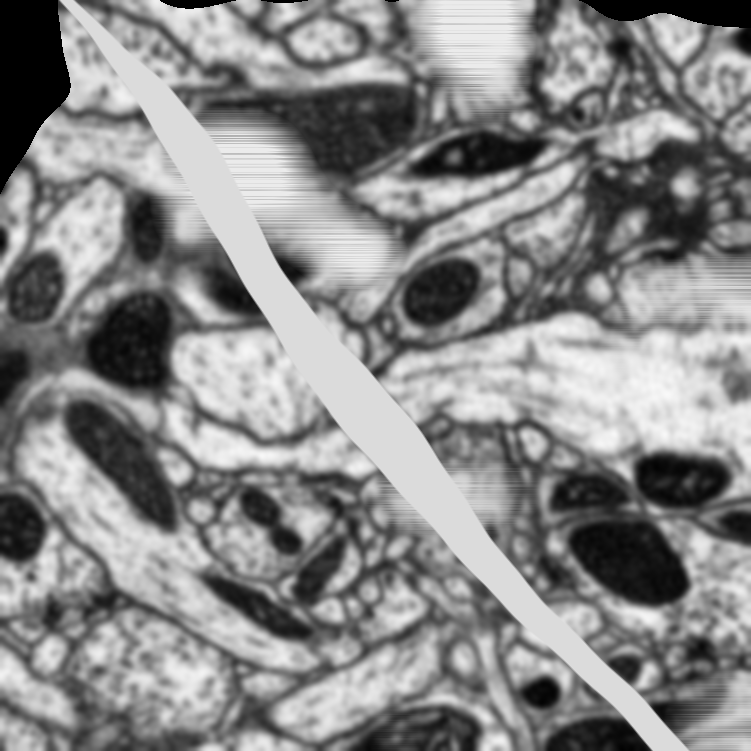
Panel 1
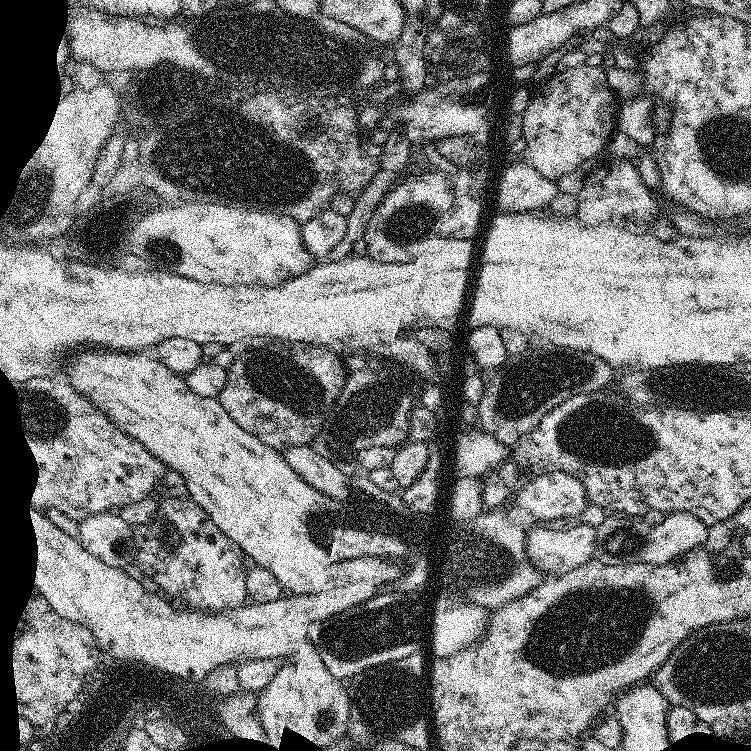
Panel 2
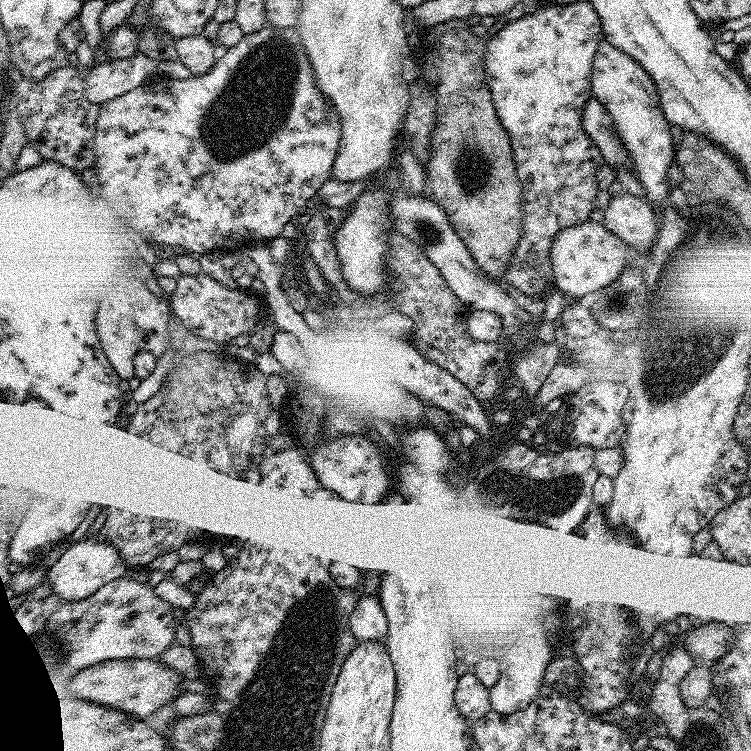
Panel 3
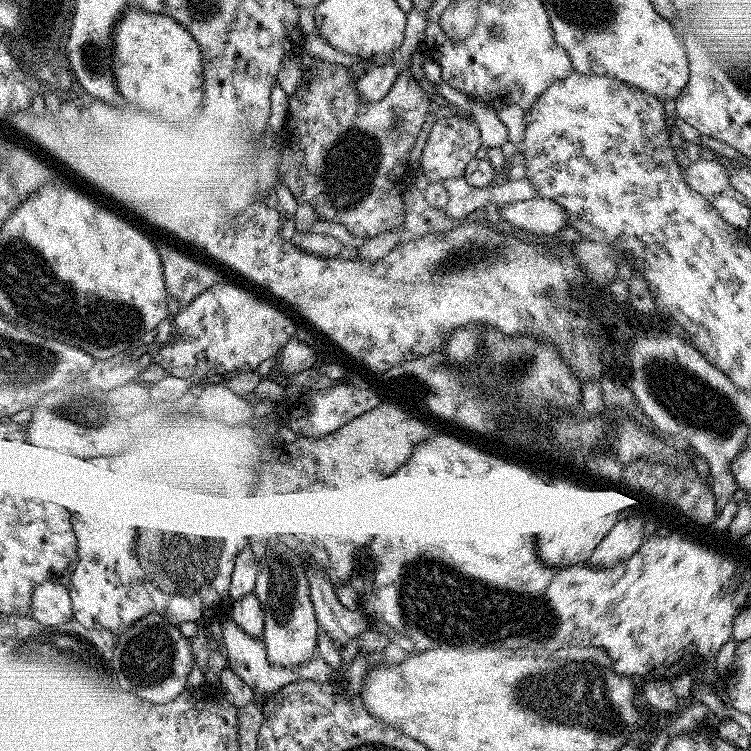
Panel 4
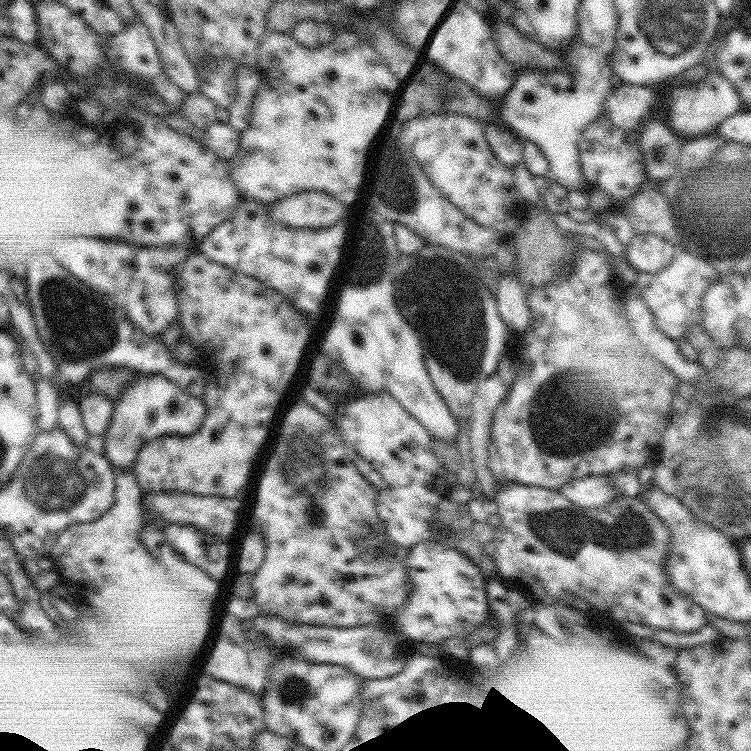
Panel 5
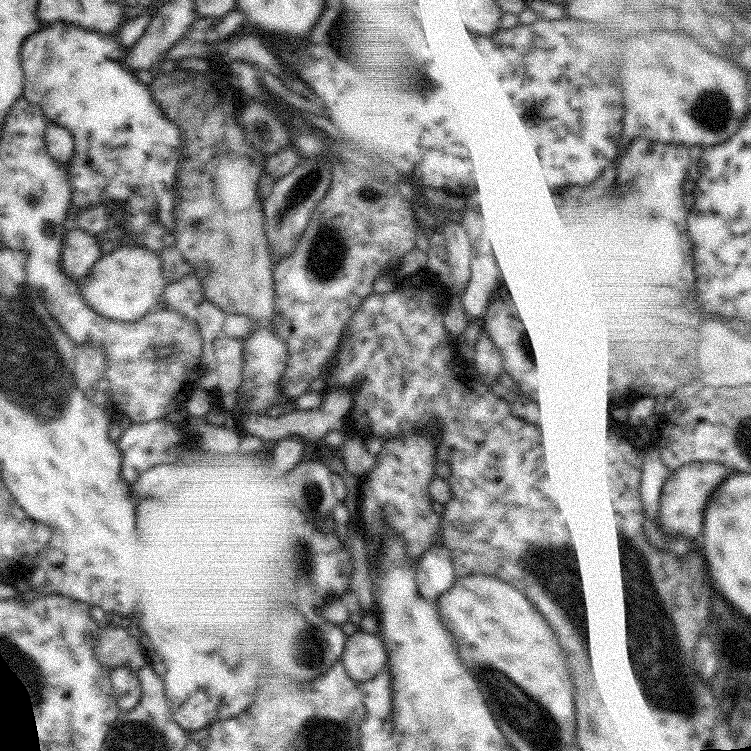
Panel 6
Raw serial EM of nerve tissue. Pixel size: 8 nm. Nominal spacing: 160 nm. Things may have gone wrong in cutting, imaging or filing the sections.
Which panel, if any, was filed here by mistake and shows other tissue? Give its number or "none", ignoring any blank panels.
5

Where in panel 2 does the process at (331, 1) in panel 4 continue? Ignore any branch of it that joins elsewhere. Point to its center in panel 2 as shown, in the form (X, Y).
(378, 15)

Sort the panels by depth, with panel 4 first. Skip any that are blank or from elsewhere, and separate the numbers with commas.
4, 6, 3, 2, 1

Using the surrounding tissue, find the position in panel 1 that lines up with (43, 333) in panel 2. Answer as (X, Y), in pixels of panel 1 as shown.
(42, 432)

